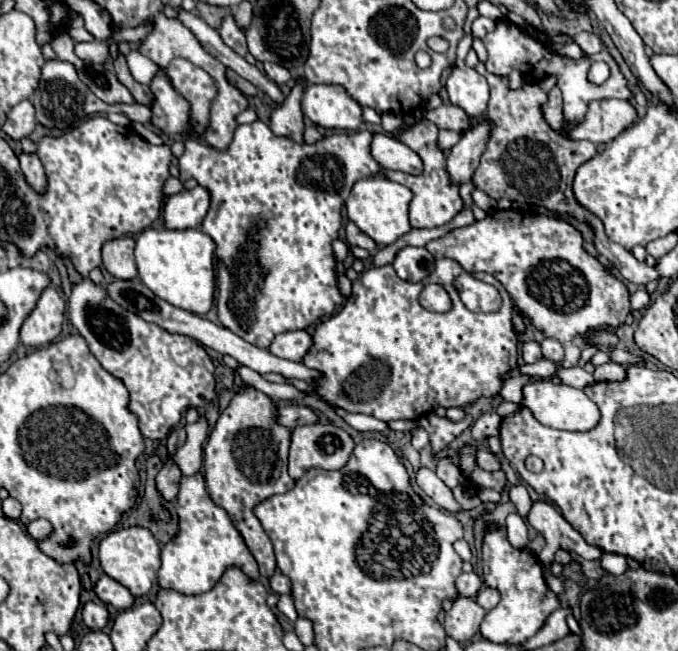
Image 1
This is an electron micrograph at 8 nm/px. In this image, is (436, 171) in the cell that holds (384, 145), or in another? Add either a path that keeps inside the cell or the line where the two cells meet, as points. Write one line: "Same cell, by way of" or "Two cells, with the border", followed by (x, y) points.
Two cells, with the border (383, 170), (396, 170), (414, 175), (423, 173), (423, 161), (419, 158), (419, 155), (414, 150), (411, 150), (407, 144), (397, 140), (392, 135)

